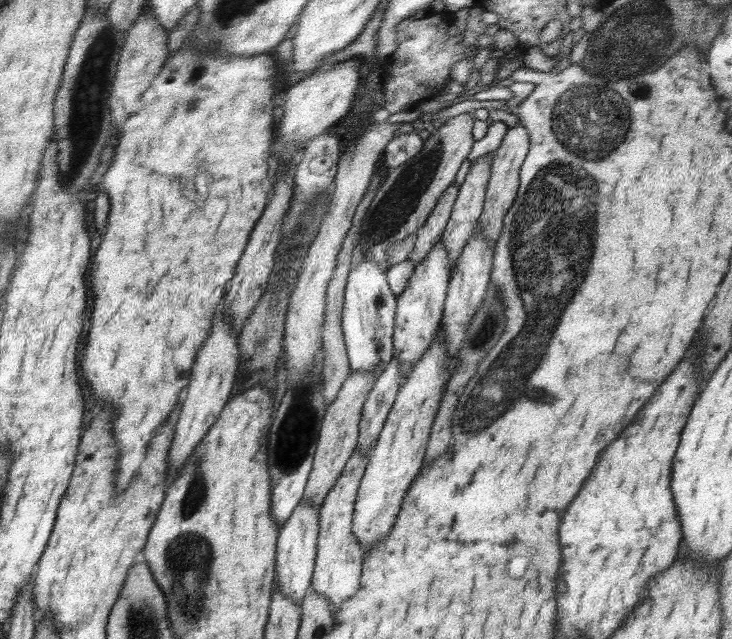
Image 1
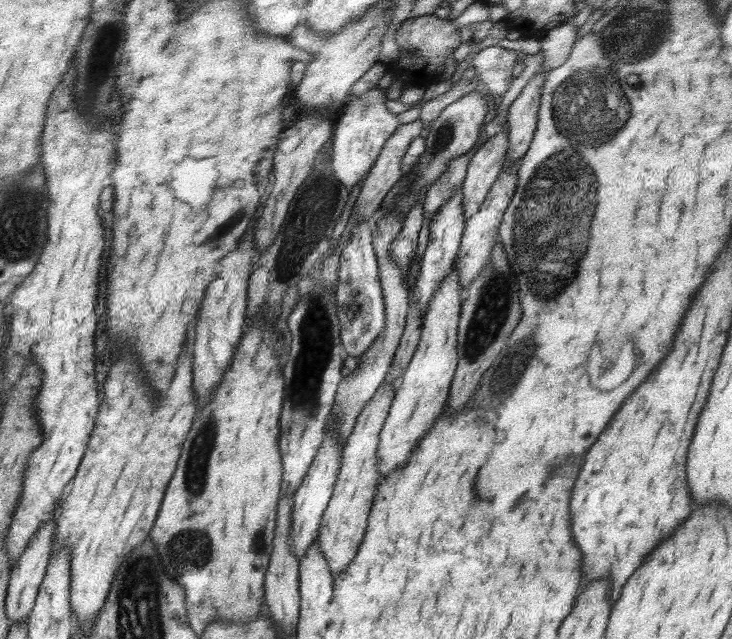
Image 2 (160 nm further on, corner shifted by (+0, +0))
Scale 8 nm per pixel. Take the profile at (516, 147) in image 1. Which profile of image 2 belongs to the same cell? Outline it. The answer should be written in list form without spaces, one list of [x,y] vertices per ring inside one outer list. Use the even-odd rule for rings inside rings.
[[[538,71],[508,109],[509,145],[502,171],[520,161],[530,146],[537,127],[541,92],[548,73]]]

